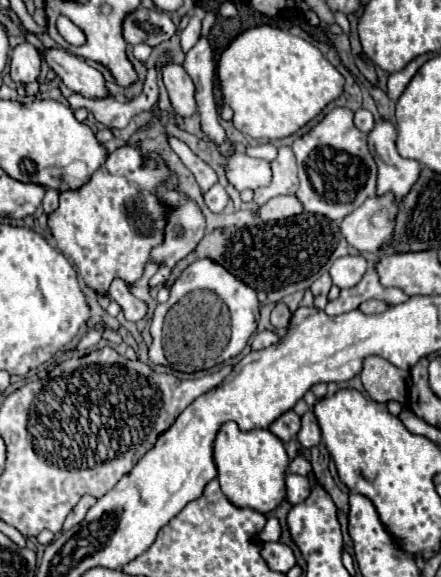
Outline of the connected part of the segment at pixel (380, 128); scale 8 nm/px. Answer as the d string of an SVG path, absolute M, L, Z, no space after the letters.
M376 122L368 134L368 146L378 164L376 196L392 194L400 204L402 198L412 190L414 182L420 178L422 168L416 160L406 160L398 154L396 136L398 132L390 122Z

